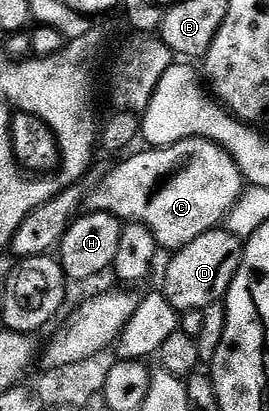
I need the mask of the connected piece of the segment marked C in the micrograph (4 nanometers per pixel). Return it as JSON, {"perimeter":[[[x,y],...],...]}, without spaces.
{"perimeter":[[[185,139],[170,147],[145,150],[124,160],[115,171],[108,172],[106,180],[91,195],[89,192],[85,196],[84,207],[87,212],[99,211],[113,215],[119,221],[143,223],[154,234],[154,240],[163,252],[180,251],[204,232],[215,230],[242,195],[244,180],[240,169],[223,147],[217,147],[207,139]]]}

